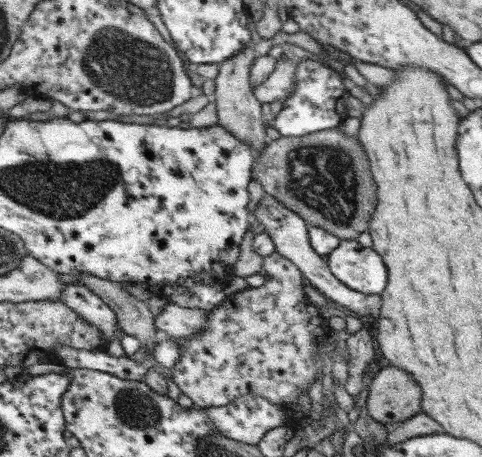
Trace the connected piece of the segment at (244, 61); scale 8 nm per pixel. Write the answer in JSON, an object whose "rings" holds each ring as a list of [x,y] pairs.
{"rings":[[[248,45],[234,59],[227,60],[220,66],[220,74],[216,78],[216,93],[213,99],[218,104],[219,118],[221,124],[225,125],[230,132],[236,133],[242,140],[249,141],[253,145],[259,156],[269,146],[268,128],[264,120],[264,110],[262,110],[262,100],[257,98],[257,93],[251,81],[254,64],[257,63],[259,54],[254,50],[253,45]]]}

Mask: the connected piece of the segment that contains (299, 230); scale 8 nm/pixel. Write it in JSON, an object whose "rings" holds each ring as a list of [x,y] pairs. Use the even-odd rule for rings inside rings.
{"rings":[[[267,195],[260,201],[260,206],[257,206],[255,214],[258,220],[264,224],[265,230],[270,233],[270,236],[273,236],[274,242],[277,244],[277,251],[282,256],[293,260],[302,269],[302,274],[306,276],[310,285],[320,291],[326,298],[329,298],[334,306],[340,304],[340,306],[345,306],[358,316],[372,317],[378,322],[381,296],[358,292],[357,289],[352,289],[349,285],[342,284],[342,281],[337,279],[336,274],[331,272],[329,263],[324,262],[313,248],[312,242],[309,240],[309,225],[301,214],[294,212],[280,199],[276,199],[272,195]]]}

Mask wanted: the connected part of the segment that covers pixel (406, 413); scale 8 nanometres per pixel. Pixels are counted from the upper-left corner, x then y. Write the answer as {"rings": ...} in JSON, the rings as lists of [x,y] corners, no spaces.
{"rings":[[[396,366],[380,369],[369,384],[369,415],[389,426],[421,412],[422,391],[411,375]]]}

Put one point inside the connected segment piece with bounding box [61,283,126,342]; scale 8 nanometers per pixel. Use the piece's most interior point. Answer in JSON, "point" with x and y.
{"point":[88,304]}

